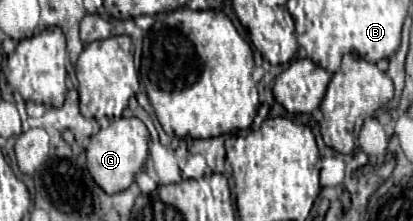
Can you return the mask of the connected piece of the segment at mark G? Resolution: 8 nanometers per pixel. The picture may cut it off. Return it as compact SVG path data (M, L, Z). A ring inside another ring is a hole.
M122 117L110 123L106 129L100 129L90 137L86 147L87 169L92 179L110 195L126 191L134 183L136 173L144 169L144 159L148 157L148 141L148 129L136 117Z

